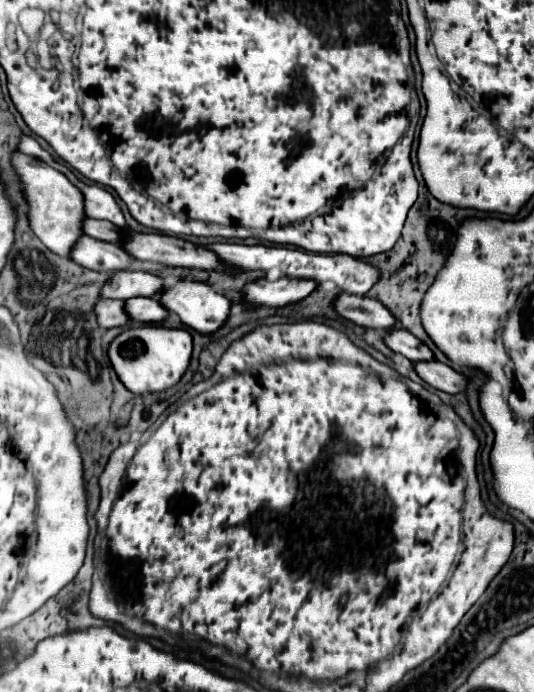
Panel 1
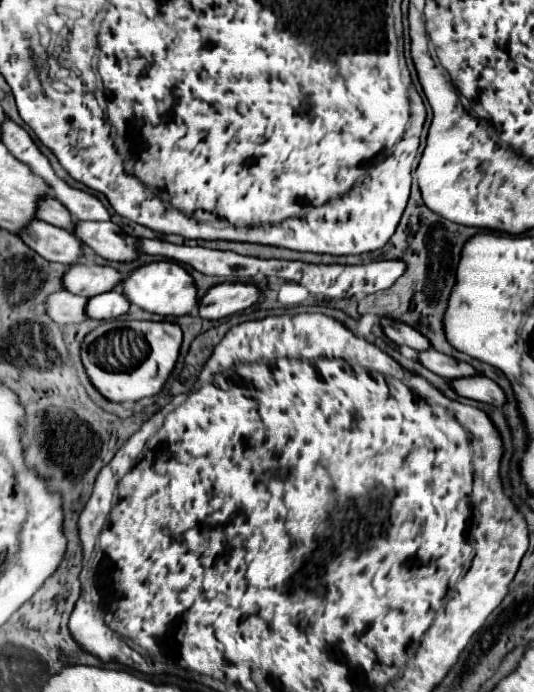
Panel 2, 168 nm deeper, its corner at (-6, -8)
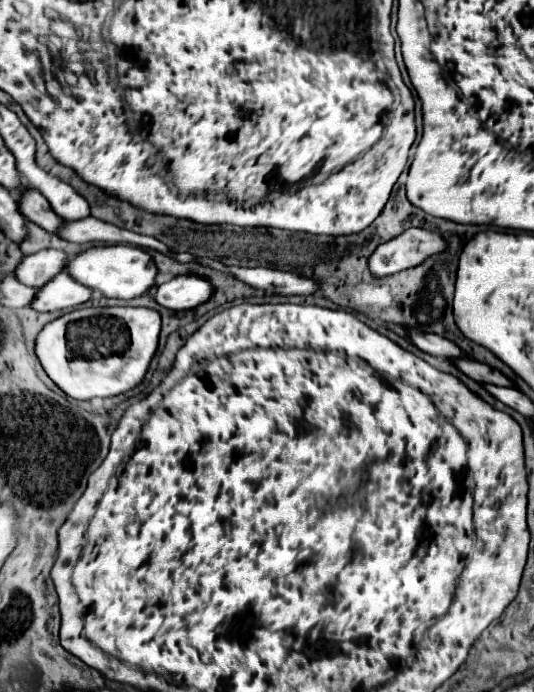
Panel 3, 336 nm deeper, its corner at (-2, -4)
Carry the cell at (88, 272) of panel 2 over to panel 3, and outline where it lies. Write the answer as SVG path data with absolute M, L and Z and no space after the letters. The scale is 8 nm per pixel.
M40 250L36 254L30 254L22 260L22 264L16 270L16 278L26 286L44 286L54 276L62 274L66 270L66 264L70 262L70 256L60 250Z

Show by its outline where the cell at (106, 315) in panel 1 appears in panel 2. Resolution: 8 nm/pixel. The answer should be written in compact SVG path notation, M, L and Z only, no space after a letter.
M58 290L48 294L48 298L44 300L44 308L46 308L46 316L52 318L58 324L68 324L68 322L82 322L84 316L84 298L74 296L66 290Z

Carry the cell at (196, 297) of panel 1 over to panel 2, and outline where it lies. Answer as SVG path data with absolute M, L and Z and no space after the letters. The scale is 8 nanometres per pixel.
M150 262L144 266L134 268L132 272L128 272L122 278L122 292L126 296L126 300L130 300L130 304L146 310L146 312L154 312L160 316L180 316L180 314L190 314L196 310L198 304L198 290L194 288L194 282L190 278L190 274L174 264L174 262Z

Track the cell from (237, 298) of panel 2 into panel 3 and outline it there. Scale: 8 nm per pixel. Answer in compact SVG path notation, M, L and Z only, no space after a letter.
M176 276L172 282L160 284L150 292L152 298L156 298L158 304L162 304L168 310L194 310L208 300L212 300L216 288L212 282L200 278L200 276Z

